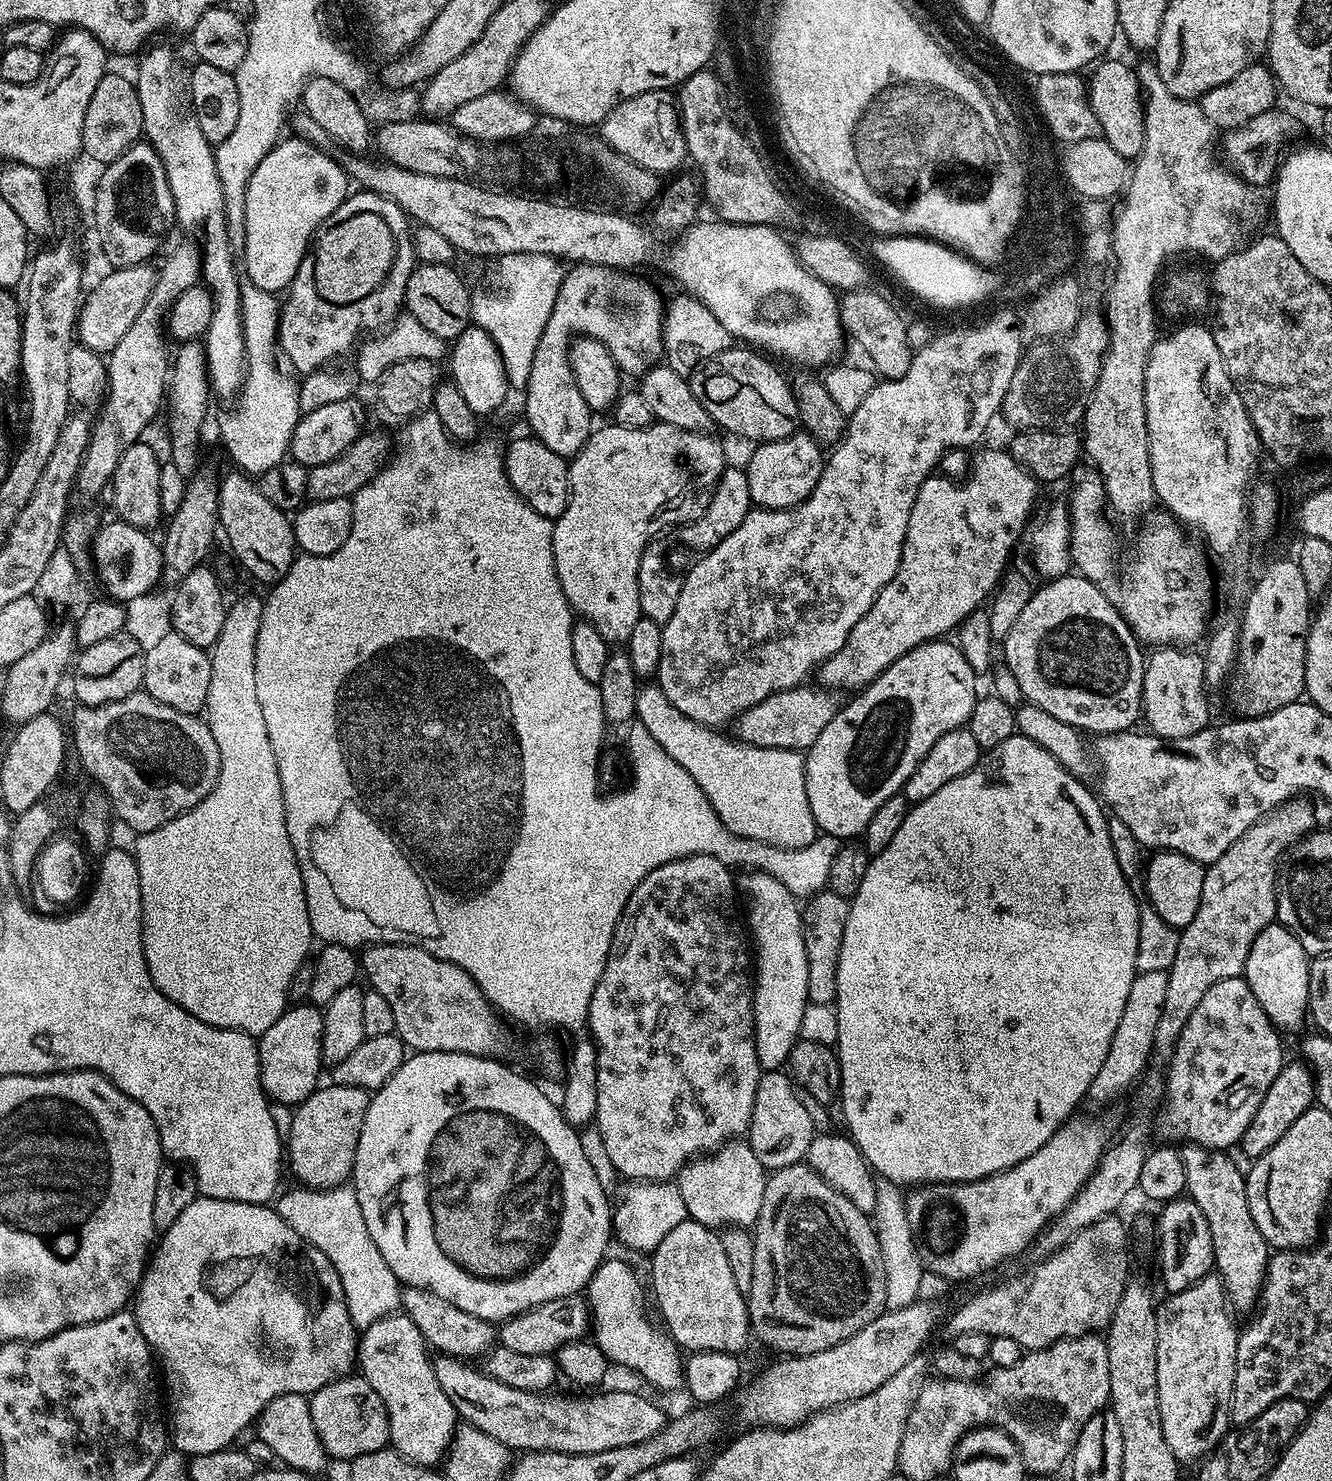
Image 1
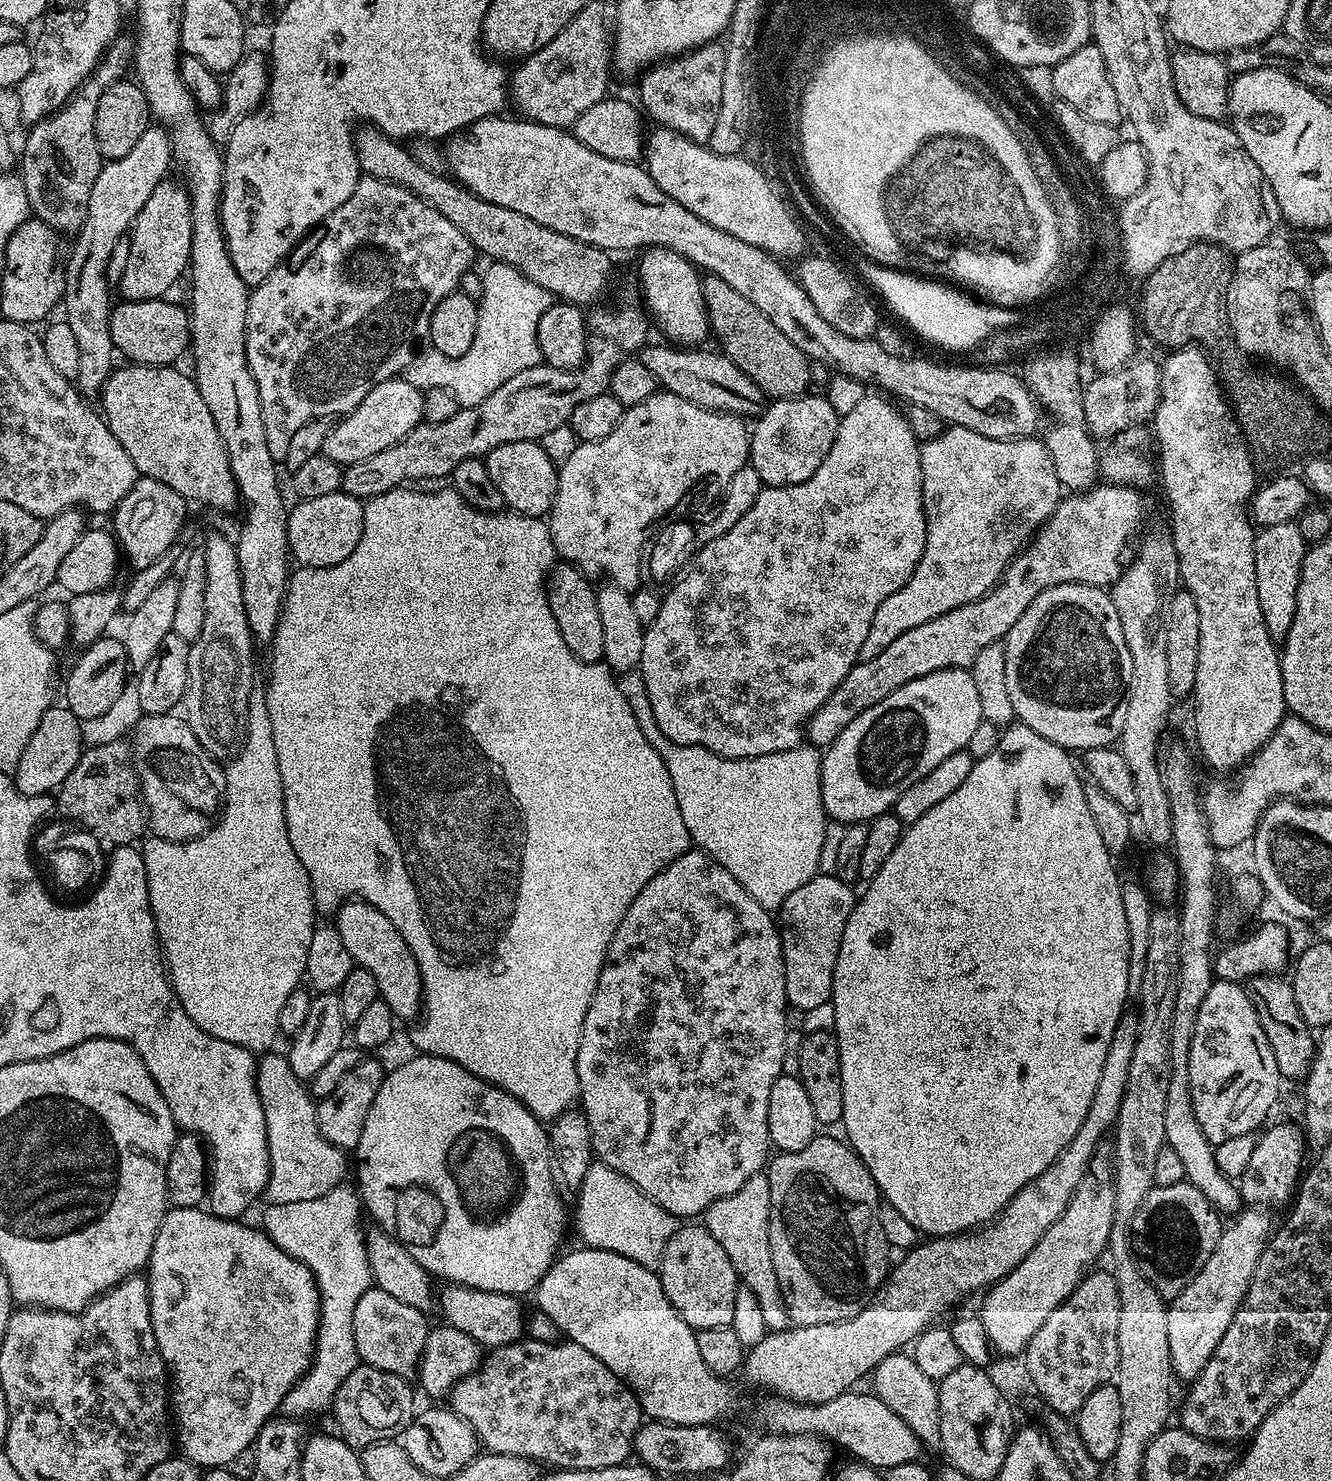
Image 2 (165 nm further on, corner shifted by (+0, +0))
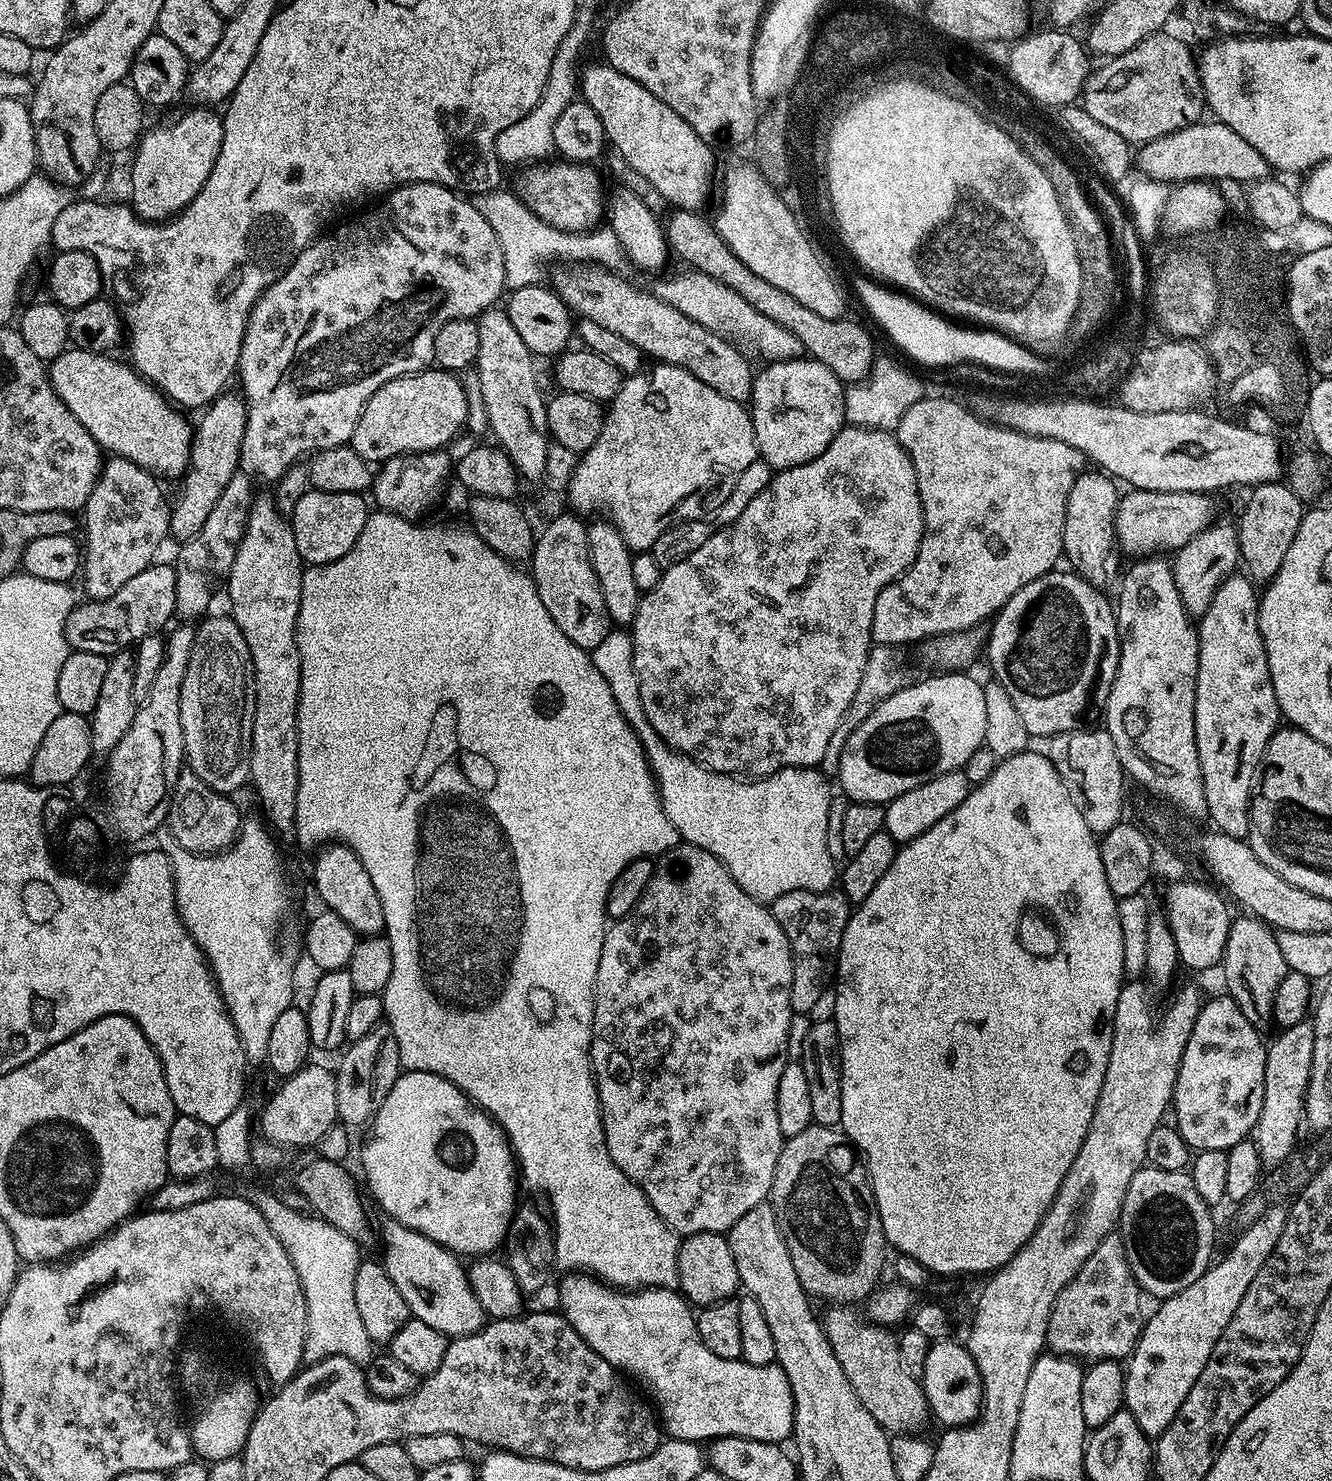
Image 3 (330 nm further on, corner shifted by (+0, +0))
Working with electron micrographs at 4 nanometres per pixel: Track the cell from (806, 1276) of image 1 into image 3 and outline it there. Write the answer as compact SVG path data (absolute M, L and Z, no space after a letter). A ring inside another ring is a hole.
M814 1122L802 1130L802 1134L785 1139L774 1170L770 1207L778 1218L778 1232L786 1242L786 1250L790 1250L790 1262L794 1262L798 1282L802 1282L809 1297L817 1301L832 1300L828 1302L836 1306L852 1306L857 1303L855 1300L867 1301L876 1291L884 1272L886 1241L882 1222L874 1202L872 1183L868 1180L868 1169L839 1127L827 1128Z

